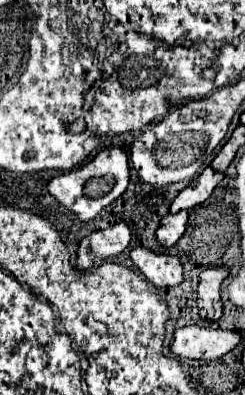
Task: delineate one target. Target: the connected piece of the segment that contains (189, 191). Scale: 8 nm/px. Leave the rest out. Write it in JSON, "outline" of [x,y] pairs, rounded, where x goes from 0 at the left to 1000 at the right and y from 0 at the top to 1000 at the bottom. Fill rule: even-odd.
{"outline":[[[841,425],[800,456],[776,461],[767,476],[751,476],[751,481],[718,496],[718,506],[710,506],[702,522],[694,522],[694,537],[718,542],[718,537],[735,537],[735,532],[767,532],[767,527],[784,527],[784,522],[800,522],[800,516],[824,516],[824,511],[865,491],[865,481],[906,461],[906,451],[914,451],[914,435]]]}

